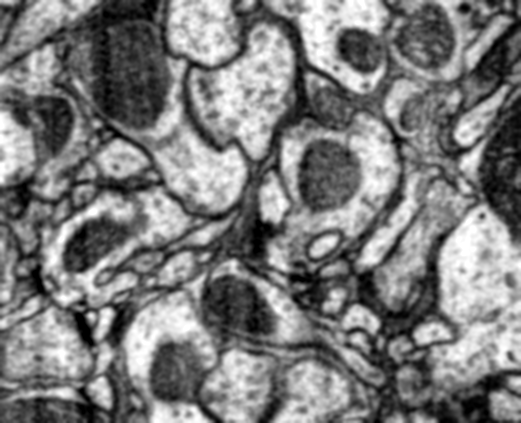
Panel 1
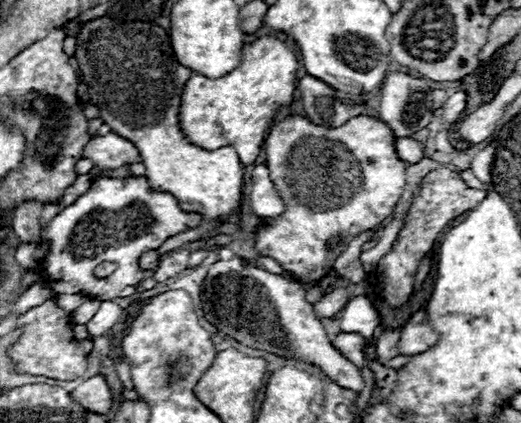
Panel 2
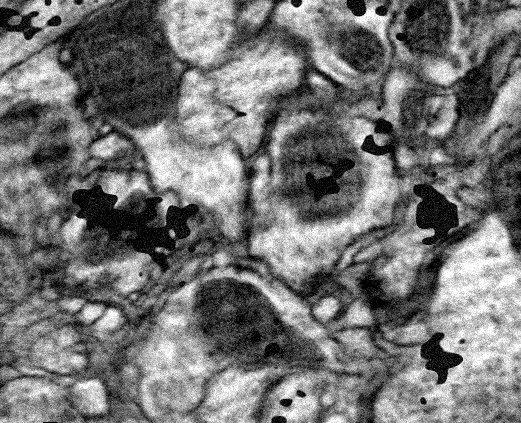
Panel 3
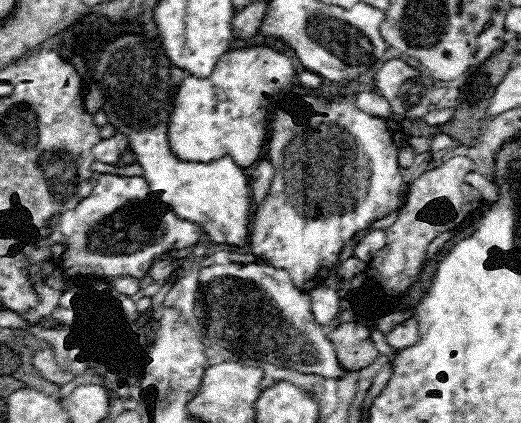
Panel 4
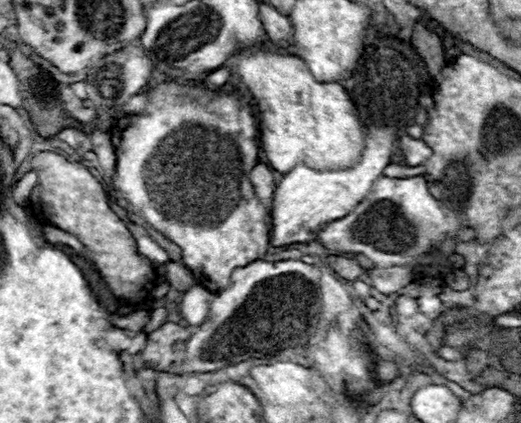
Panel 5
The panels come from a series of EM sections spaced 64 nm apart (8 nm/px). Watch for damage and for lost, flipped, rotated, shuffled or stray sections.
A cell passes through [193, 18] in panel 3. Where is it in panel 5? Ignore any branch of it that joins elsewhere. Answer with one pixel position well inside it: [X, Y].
[329, 32]

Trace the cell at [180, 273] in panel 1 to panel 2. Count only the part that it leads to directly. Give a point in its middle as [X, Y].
[175, 264]

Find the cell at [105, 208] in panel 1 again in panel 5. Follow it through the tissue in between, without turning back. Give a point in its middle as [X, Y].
[395, 222]

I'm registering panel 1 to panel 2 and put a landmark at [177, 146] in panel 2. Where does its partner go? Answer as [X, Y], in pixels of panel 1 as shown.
[185, 151]

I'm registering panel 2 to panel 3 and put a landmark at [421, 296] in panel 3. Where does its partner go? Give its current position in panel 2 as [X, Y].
[420, 291]

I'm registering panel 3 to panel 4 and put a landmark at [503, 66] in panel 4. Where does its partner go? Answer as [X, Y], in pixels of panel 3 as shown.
[502, 71]

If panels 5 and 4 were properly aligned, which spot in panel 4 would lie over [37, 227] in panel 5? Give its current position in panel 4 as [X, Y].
[478, 222]

